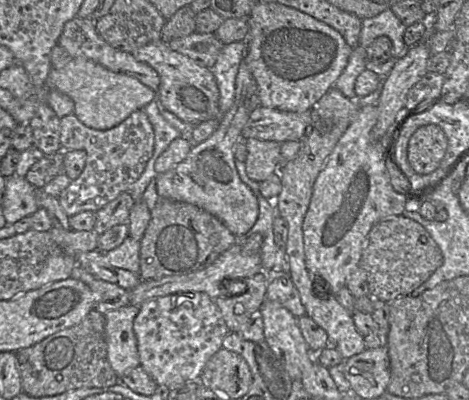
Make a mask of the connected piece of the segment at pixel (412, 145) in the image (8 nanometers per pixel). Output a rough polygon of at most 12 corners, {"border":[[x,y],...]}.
{"border":[[435,124],[410,137],[407,159],[420,175],[434,172],[447,149]]}

